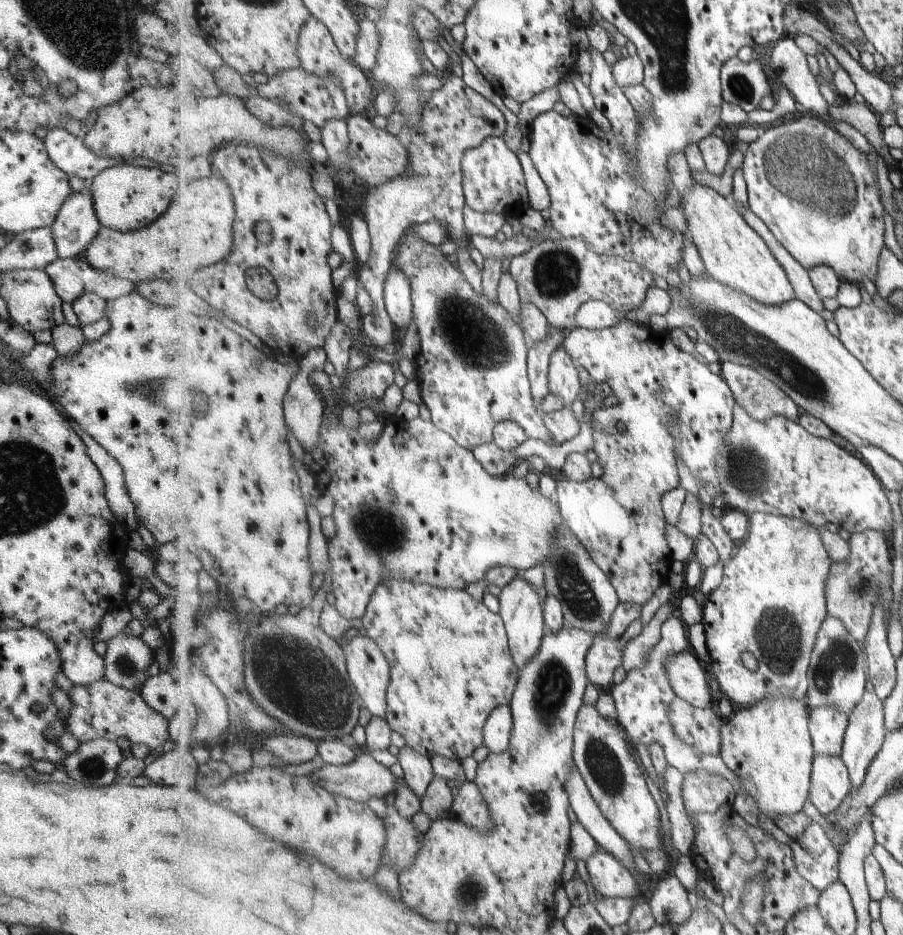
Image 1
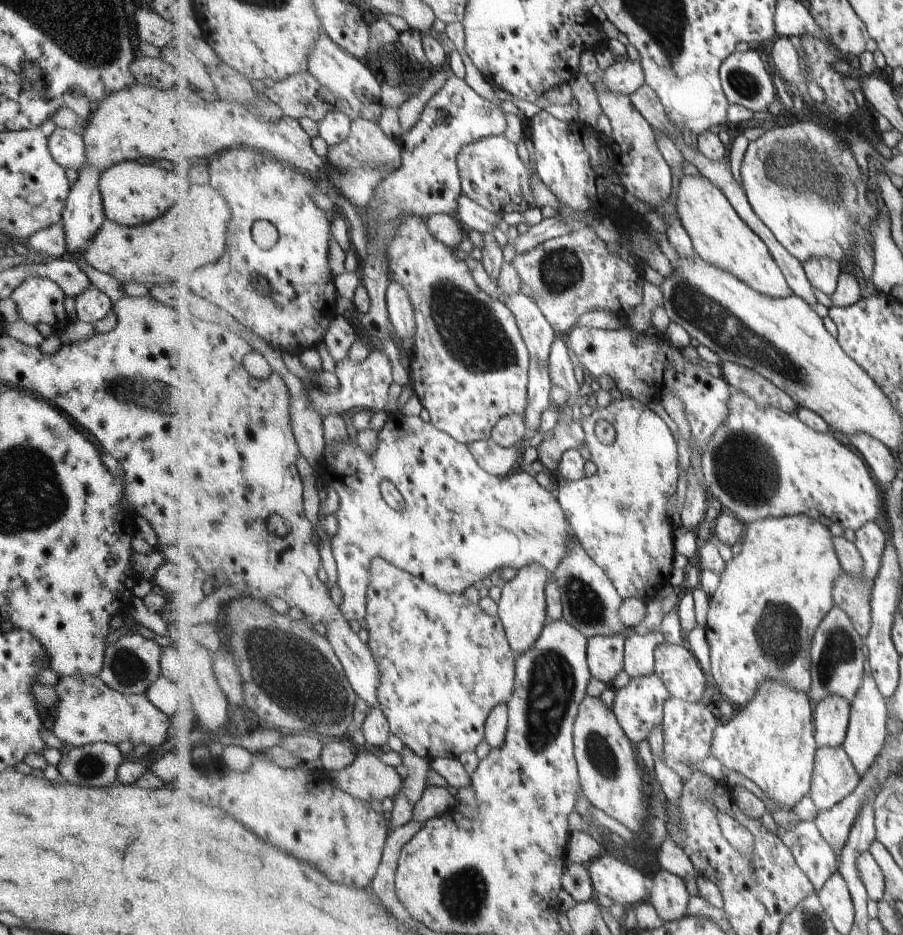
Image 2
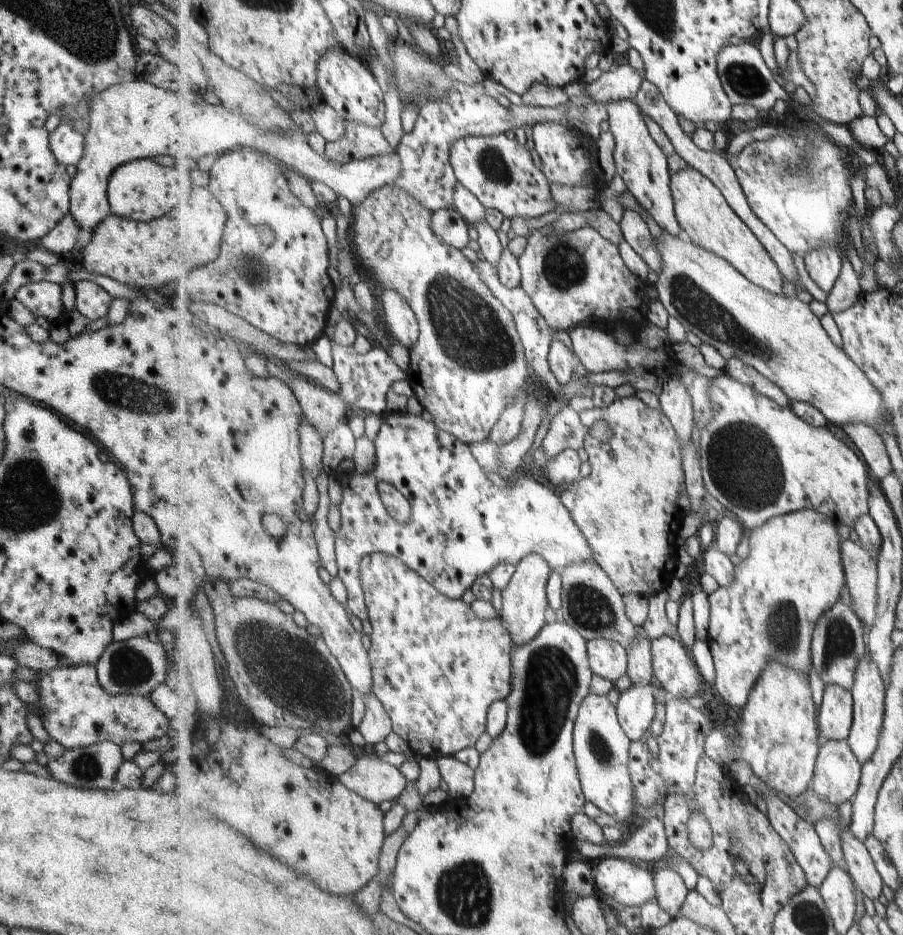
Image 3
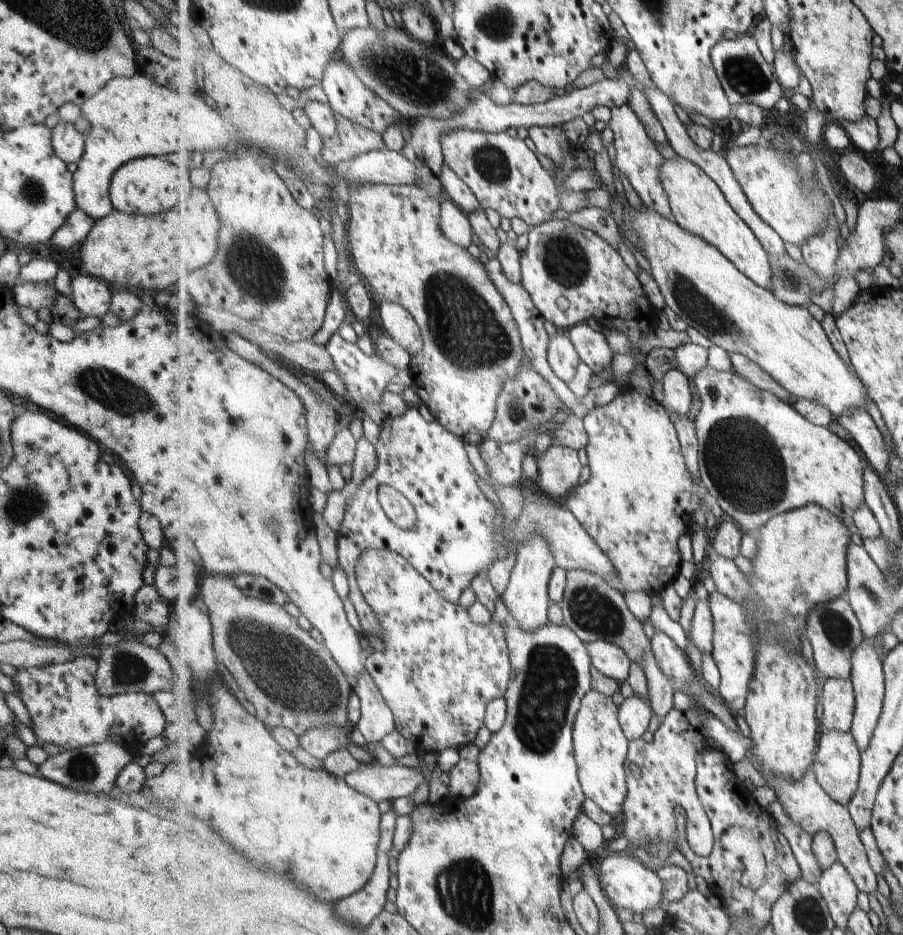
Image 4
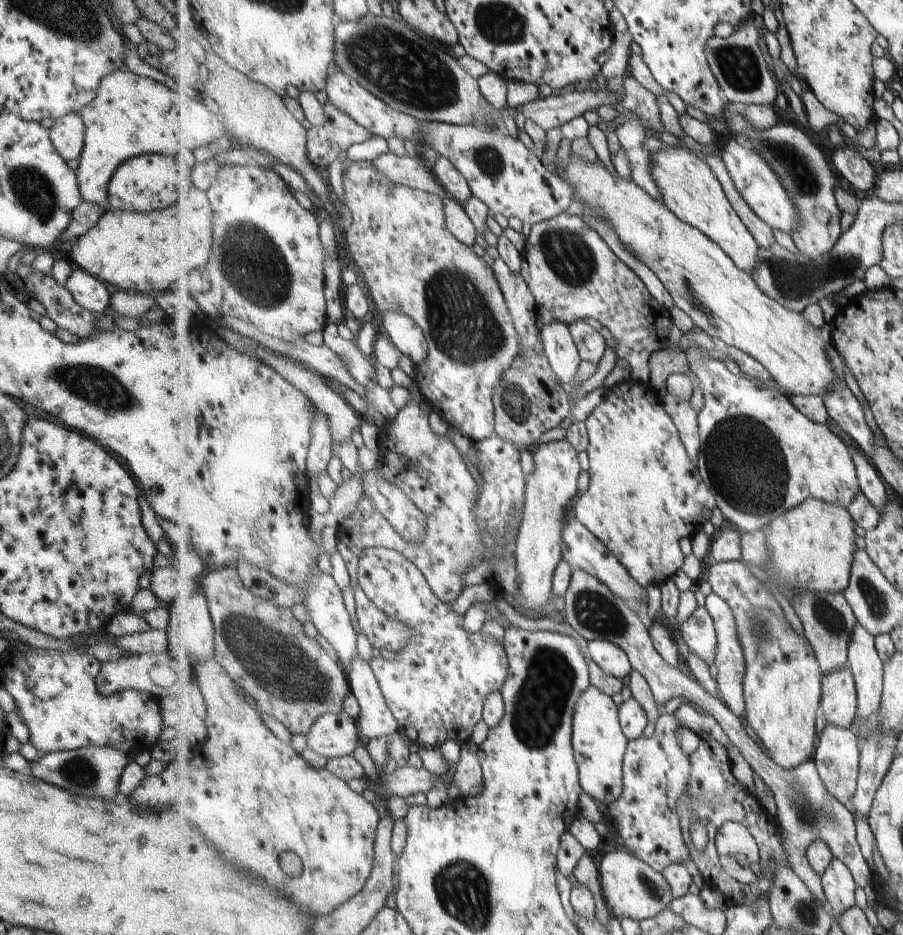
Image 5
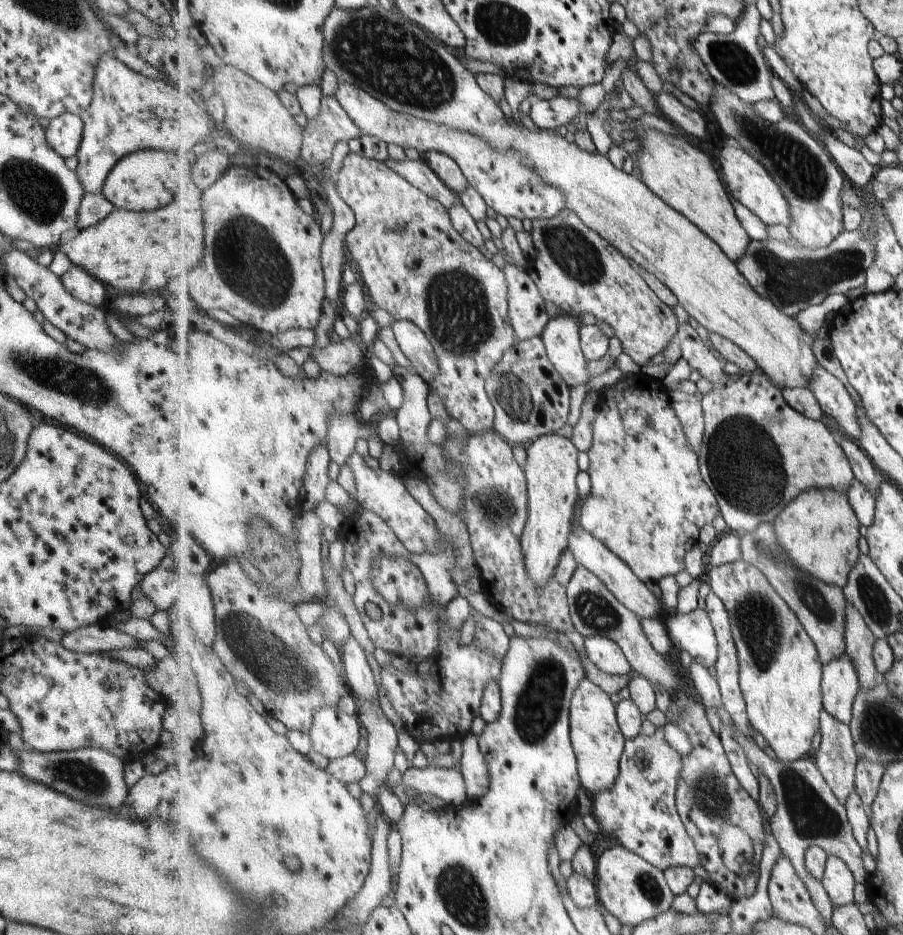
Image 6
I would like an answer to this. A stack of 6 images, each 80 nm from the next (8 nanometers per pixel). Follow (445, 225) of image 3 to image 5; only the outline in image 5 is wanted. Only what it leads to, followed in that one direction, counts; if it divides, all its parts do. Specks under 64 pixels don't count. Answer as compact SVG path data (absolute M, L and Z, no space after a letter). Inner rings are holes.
M445 196L443 199L445 203L444 211L449 230L461 242L464 242L469 246L481 242L475 223L469 216L468 211L464 209L464 205L451 196Z

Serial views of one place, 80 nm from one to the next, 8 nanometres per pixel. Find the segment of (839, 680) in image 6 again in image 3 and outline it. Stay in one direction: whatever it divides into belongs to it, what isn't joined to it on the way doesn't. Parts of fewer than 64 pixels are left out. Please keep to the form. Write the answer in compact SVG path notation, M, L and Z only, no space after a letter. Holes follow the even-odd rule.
M827 685L818 713L820 744L849 738L854 721L854 696L852 690L839 685Z

